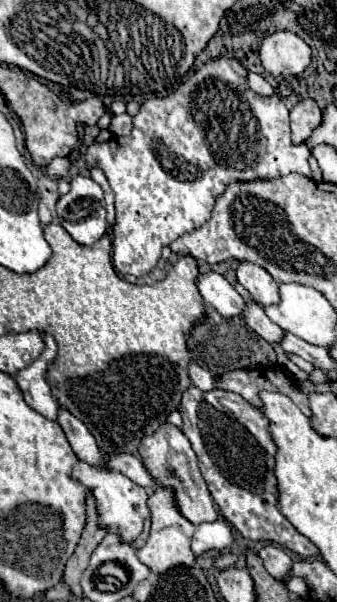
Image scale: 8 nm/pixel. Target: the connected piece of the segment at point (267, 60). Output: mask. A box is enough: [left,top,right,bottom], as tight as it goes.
[259,30,311,78]

